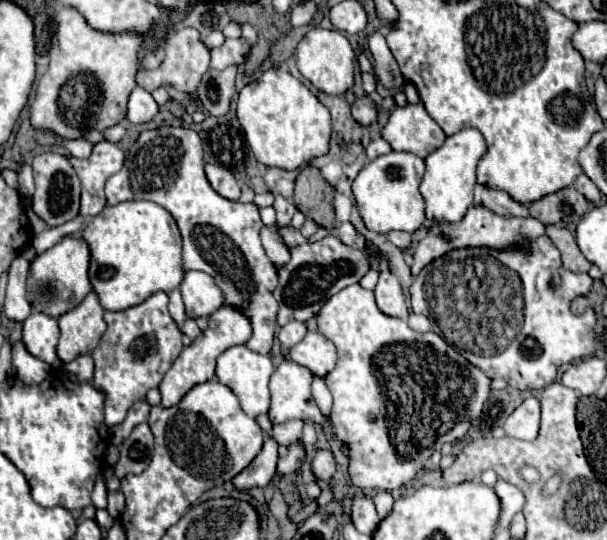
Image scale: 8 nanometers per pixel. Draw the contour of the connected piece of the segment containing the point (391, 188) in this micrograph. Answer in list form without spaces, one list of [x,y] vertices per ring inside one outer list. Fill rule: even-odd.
[[[391,151],[361,169],[357,179],[353,181],[353,193],[365,225],[377,233],[387,233],[391,229],[409,233],[417,231],[425,221],[425,201],[419,193],[419,181],[423,173],[425,161],[407,151]]]

